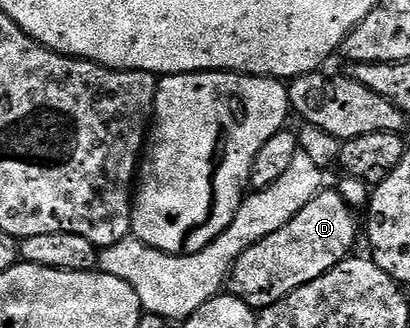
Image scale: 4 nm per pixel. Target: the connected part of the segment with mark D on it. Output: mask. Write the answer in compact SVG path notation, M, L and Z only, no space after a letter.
M321 190L307 206L297 214L282 230L274 230L262 242L250 246L236 261L228 272L226 288L231 295L245 300L253 309L263 310L274 306L282 298L286 298L294 290L306 286L306 282L314 282L314 278L322 278L334 266L338 266L353 251L356 244L356 216L357 213L342 198L339 190Z

